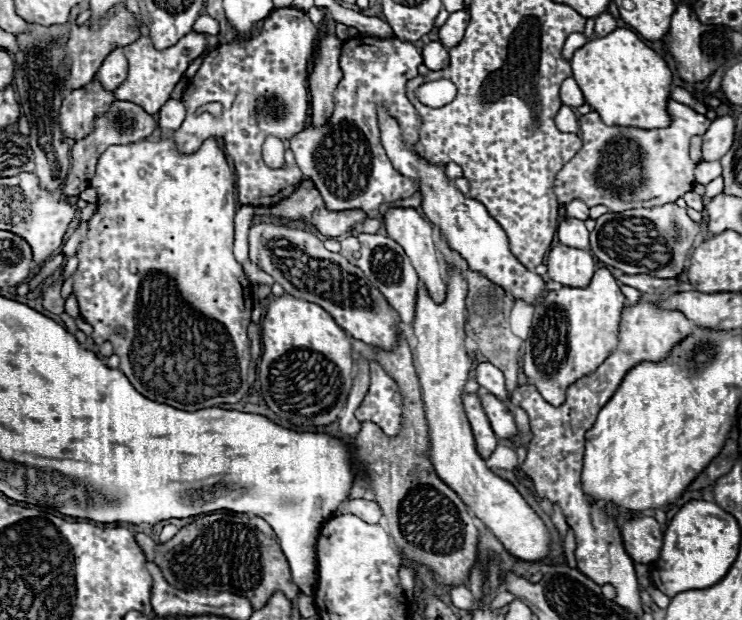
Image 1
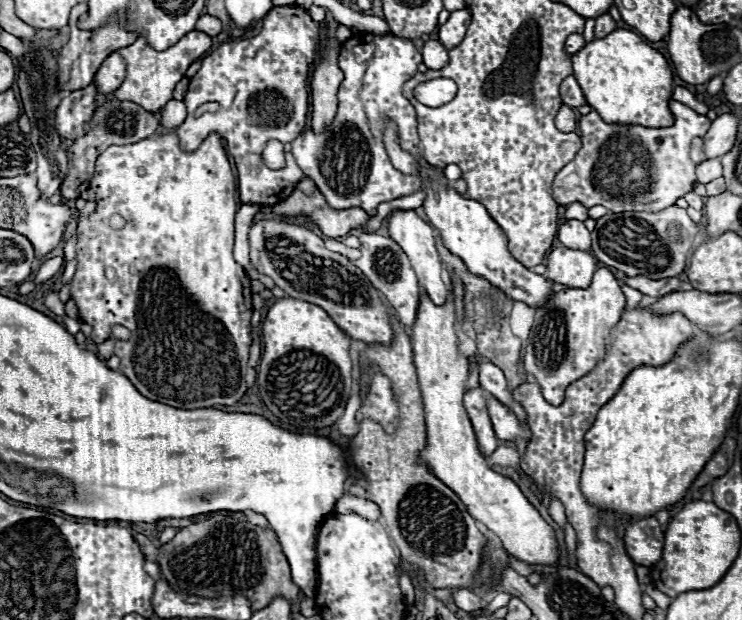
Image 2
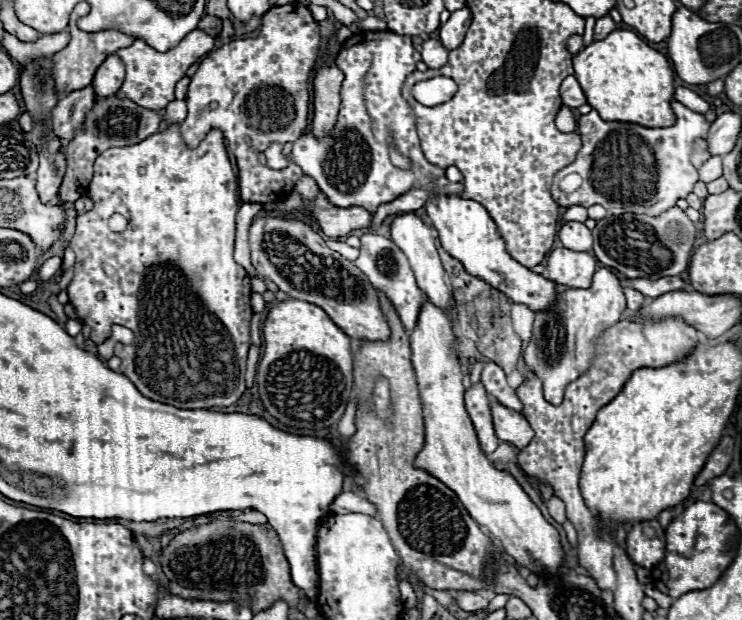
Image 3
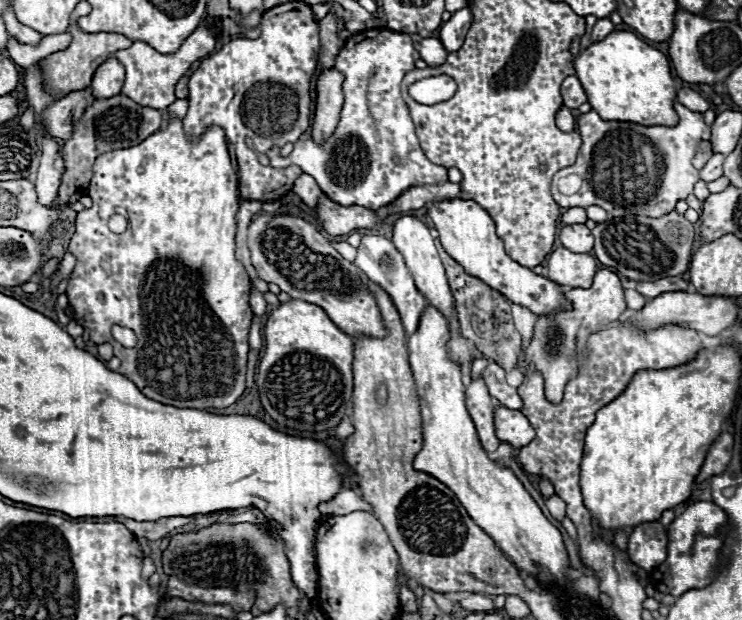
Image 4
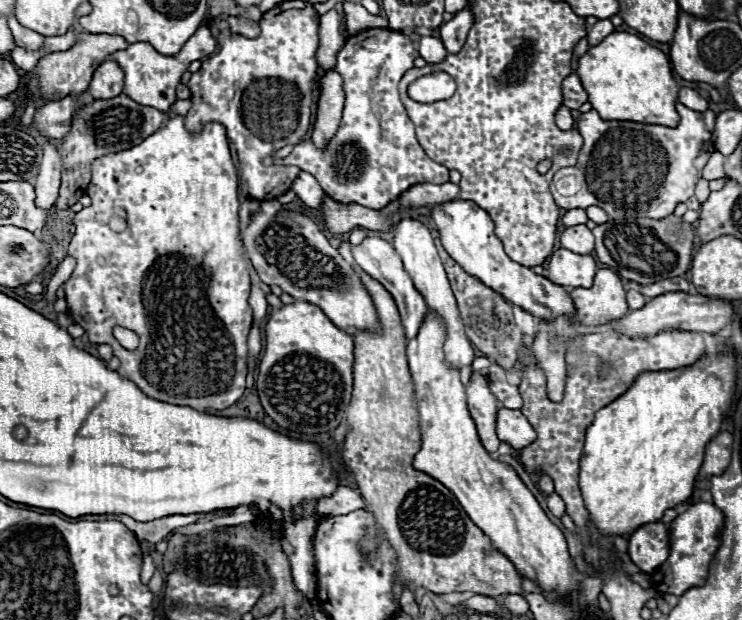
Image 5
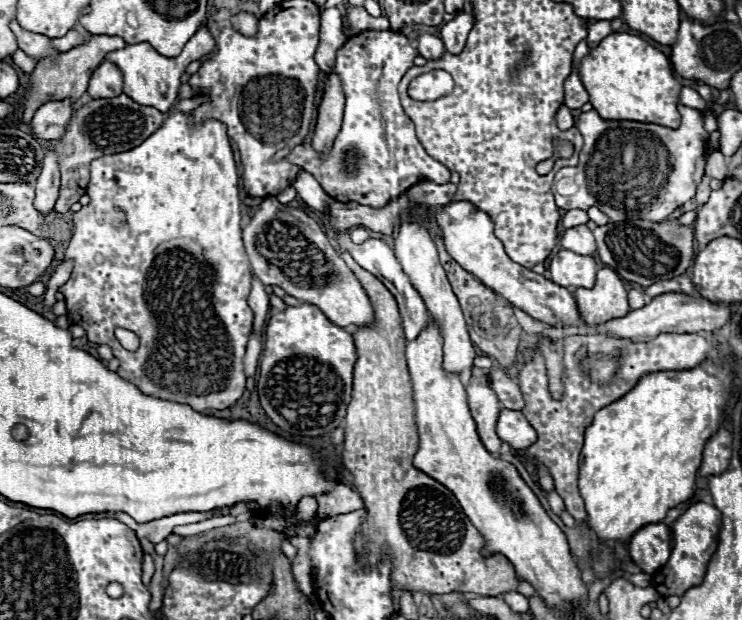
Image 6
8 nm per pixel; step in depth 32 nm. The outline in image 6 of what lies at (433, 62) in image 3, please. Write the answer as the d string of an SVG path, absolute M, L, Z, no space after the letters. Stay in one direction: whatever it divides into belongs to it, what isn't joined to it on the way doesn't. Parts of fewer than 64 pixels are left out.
M420 34L420 38L418 38L418 52L426 60L434 60L434 58L442 58L442 54L446 54L446 48L444 48L440 38L436 38L432 34Z

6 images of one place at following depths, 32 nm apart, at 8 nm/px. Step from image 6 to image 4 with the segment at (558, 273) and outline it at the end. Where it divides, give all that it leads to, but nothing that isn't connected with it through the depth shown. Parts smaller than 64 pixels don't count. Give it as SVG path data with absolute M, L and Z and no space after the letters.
M556 248L548 256L548 278L560 286L590 286L596 274L596 258L576 254L568 248Z

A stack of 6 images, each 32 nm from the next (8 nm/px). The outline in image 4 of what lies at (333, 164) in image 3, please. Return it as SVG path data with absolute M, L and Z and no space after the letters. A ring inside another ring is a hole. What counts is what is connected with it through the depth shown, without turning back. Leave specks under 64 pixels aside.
M362 30L352 34L346 44L342 46L340 54L336 56L336 68L344 74L344 84L342 84L342 94L344 94L344 104L340 112L340 122L330 138L326 138L322 144L316 144L312 136L306 140L300 138L294 142L294 150L288 156L290 164L296 164L302 168L304 174L310 174L316 178L318 186L322 192L336 204L340 206L364 206L368 210L378 210L380 206L386 206L394 202L400 194L414 186L424 186L424 184L438 184L448 180L448 170L432 164L416 138L414 122L410 118L410 110L406 102L400 96L400 82L402 78L414 70L414 62L420 60L418 50L414 50L412 40L408 34L398 34L392 30ZM394 154L398 154L404 164L394 164Z

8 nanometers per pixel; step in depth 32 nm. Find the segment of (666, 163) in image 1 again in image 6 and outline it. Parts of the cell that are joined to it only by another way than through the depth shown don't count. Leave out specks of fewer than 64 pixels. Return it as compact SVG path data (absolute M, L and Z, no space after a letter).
M684 104L678 106L678 112L682 116L682 122L678 128L666 128L660 124L648 124L646 140L652 146L638 146L638 122L630 120L602 120L596 110L590 110L586 114L580 114L576 128L584 136L584 148L580 152L580 162L574 168L564 168L554 178L554 196L556 204L564 210L588 210L590 206L600 208L604 214L610 216L612 222L624 222L628 216L636 216L642 220L660 222L668 218L678 206L694 198L696 182L696 160L704 154L704 144L710 138L710 134L704 130L702 112L688 108Z

